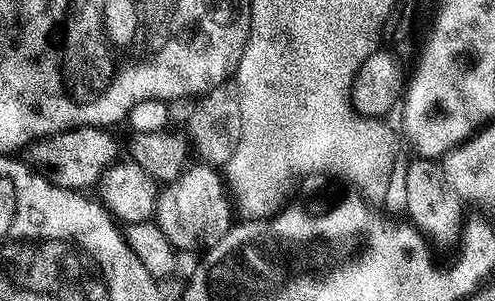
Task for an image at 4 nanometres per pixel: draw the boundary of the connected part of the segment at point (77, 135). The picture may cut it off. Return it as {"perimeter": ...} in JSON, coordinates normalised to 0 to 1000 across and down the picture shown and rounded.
{"perimeter":[[[145,422],[141,435],[89,449],[57,482],[55,528],[85,588],[103,598],[113,621],[164,635],[186,608],[190,618],[204,578],[238,525],[236,475],[220,445],[210,422]]]}

